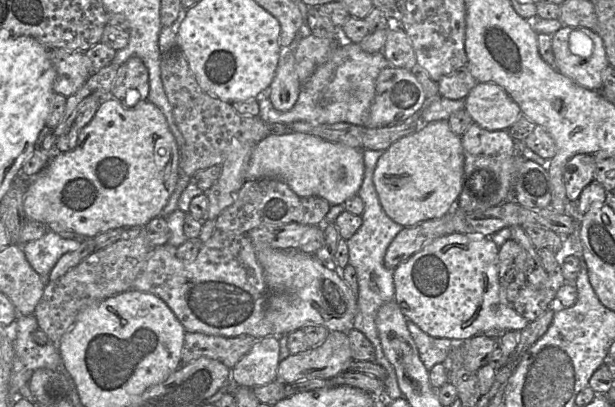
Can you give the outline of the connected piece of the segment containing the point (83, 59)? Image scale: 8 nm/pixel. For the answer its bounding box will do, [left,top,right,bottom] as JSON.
[51,49,92,98]

